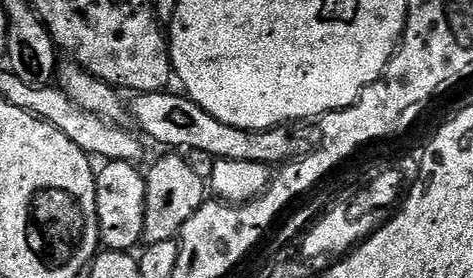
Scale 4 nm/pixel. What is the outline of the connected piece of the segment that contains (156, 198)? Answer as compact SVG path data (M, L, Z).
M169 151L154 163L145 173L145 214L143 215L142 242L145 245L158 245L174 240L181 229L199 211L207 200L207 181L193 170L188 156L177 151Z

